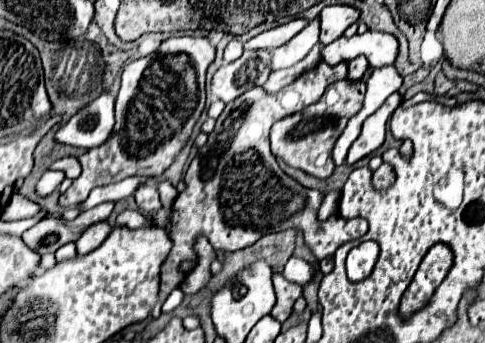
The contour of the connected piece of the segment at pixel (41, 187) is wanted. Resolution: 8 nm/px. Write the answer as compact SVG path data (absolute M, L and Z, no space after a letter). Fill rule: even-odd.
M46 171L36 184L36 193L46 197L48 193L52 193L56 187L63 182L66 175L60 171Z

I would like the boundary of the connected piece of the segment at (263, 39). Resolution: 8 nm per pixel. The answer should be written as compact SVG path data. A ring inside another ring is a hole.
M292 19L284 25L278 25L274 29L268 29L250 41L244 43L244 49L276 49L284 43L288 43L296 33L300 33L306 27L308 19Z

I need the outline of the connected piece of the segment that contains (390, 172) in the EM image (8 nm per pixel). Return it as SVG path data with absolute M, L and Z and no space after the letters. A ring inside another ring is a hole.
M382 163L380 169L376 169L374 175L372 175L372 185L378 191L390 189L394 185L394 181L396 181L396 173L394 173L394 167L388 165L388 163Z

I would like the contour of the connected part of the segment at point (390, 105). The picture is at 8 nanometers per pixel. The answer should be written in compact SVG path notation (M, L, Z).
M398 91L392 93L392 95L386 99L386 103L364 121L361 133L358 139L352 143L350 151L352 151L352 147L362 145L362 149L358 149L356 155L362 153L362 155L366 157L366 155L370 155L372 151L376 151L378 147L382 147L384 135L386 135L386 123L390 121L392 113L400 107L402 101L404 101L404 97L402 97Z

